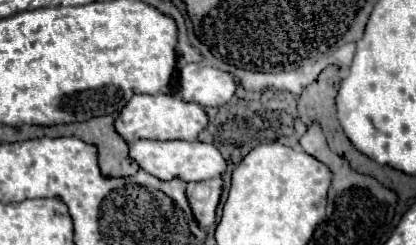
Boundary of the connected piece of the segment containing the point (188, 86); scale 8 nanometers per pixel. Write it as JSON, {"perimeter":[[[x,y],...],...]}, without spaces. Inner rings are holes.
{"perimeter":[[[186,63],[178,69],[178,91],[180,91],[182,99],[194,101],[202,107],[220,107],[220,105],[228,103],[236,91],[236,87],[238,87],[238,81],[230,73],[224,73],[214,67],[198,69],[196,63]]]}

